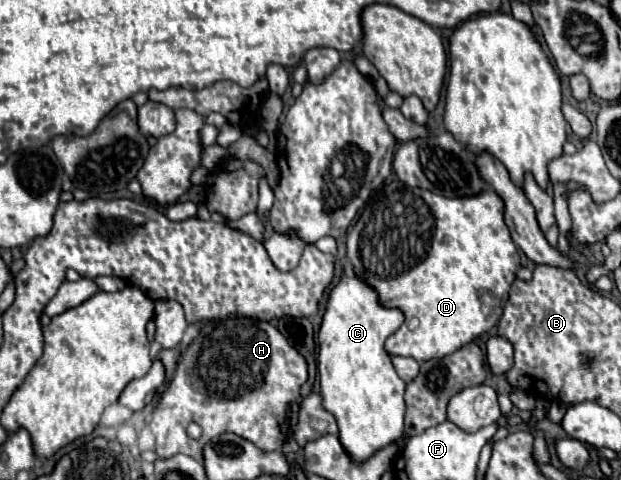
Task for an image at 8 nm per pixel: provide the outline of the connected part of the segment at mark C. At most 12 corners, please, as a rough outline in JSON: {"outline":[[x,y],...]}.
{"outline":[[355,275],[319,329],[323,407],[353,463],[403,437],[403,325]]}

